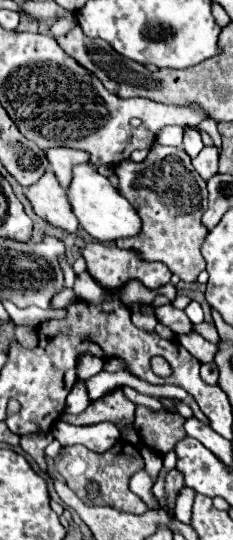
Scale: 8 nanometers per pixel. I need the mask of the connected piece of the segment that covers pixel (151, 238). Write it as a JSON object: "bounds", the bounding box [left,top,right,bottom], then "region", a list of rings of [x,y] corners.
{"bounds":[114,144,208,282],"region":[[[156,144],[148,160],[136,164],[124,160],[114,168],[118,176],[118,192],[130,200],[142,220],[142,232],[132,238],[120,238],[118,248],[132,250],[140,254],[146,262],[162,262],[172,274],[180,276],[184,282],[196,282],[198,274],[206,268],[200,254],[200,246],[208,234],[202,224],[202,212],[206,210],[206,182],[192,168],[190,156],[182,148]]]}

